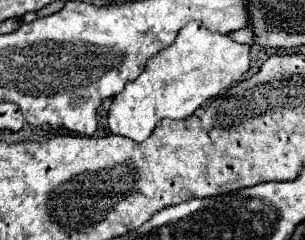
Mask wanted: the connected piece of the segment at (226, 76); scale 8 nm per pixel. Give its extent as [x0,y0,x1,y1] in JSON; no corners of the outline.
[108,21,252,143]

